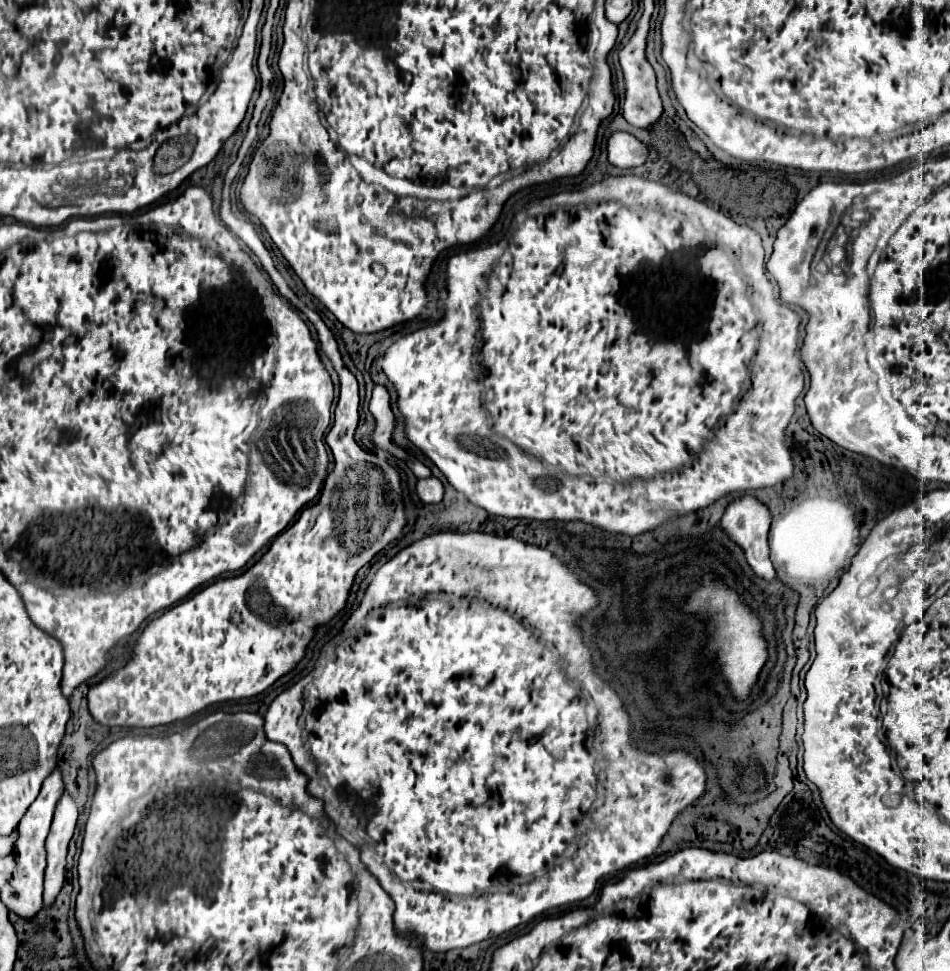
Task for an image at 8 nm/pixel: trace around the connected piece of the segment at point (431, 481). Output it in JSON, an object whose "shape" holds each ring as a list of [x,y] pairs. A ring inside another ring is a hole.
{"shape":[[[434,476],[426,478],[426,480],[418,480],[416,492],[418,492],[422,502],[438,504],[444,498],[444,484],[438,478],[434,478]]]}

